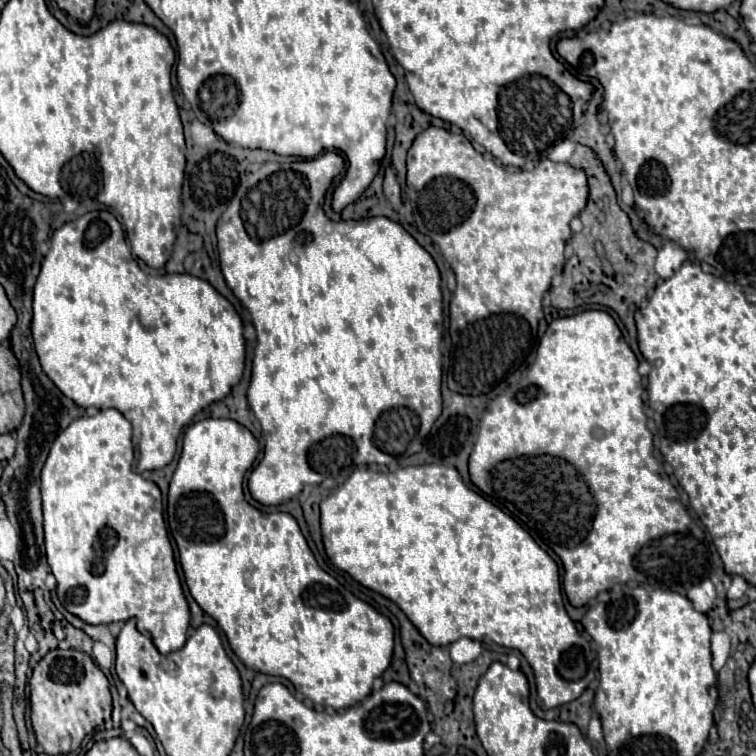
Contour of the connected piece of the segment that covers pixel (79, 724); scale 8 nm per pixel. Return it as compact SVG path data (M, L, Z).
M54 649L36 663L30 679L30 721L46 755L66 755L78 749L82 739L104 723L104 707L112 707L108 679L90 655Z

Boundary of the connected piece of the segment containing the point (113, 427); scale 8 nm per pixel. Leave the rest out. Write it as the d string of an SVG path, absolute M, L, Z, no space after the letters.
M116 409L98 411L94 417L80 417L58 435L42 467L40 483L46 557L58 581L58 599L72 615L90 625L108 625L134 617L142 631L150 633L148 637L152 637L156 649L166 655L186 643L190 611L164 527L160 489L156 483L134 473L132 463L132 425Z

